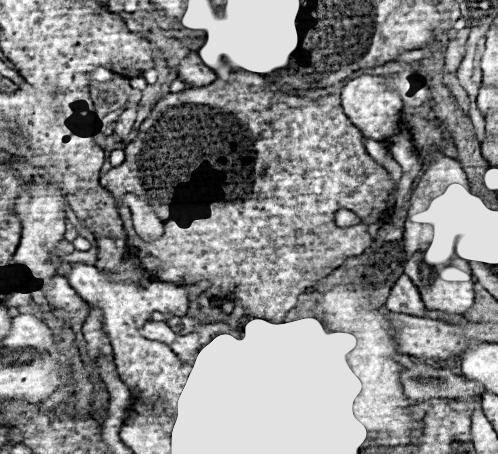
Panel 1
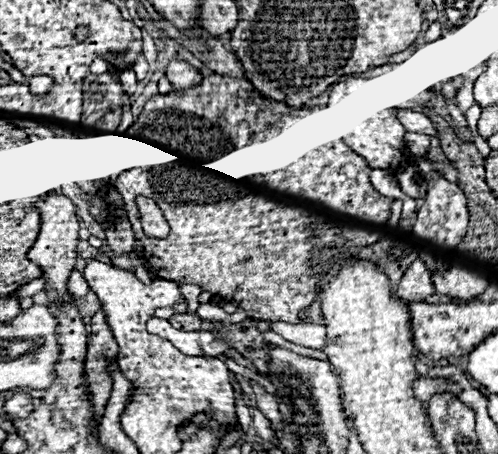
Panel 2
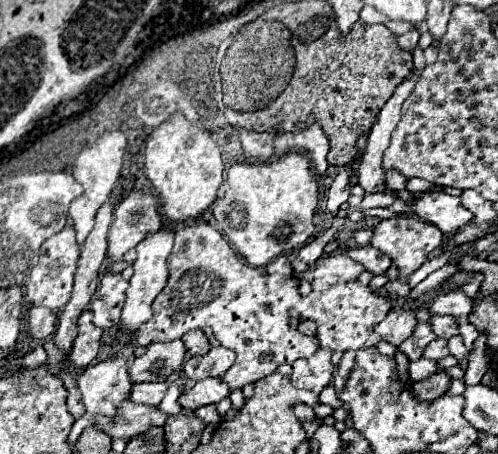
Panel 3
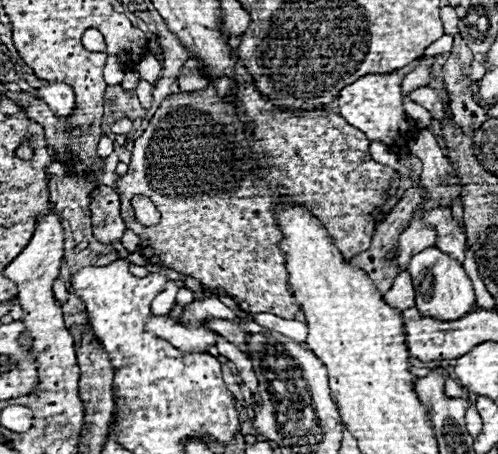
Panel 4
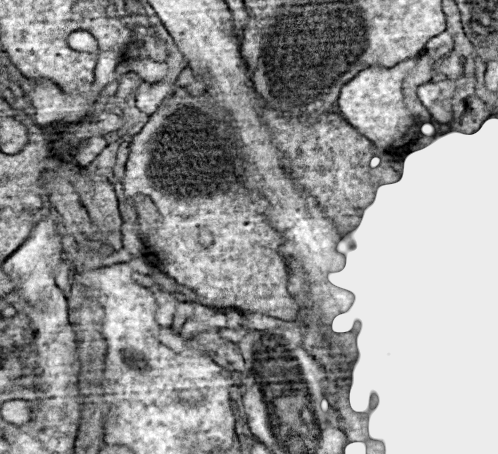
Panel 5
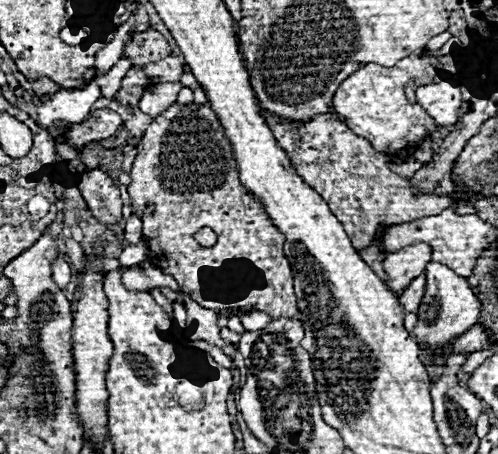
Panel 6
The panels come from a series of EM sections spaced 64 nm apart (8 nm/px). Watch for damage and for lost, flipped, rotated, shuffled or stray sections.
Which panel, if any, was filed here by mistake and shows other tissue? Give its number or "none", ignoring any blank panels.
3

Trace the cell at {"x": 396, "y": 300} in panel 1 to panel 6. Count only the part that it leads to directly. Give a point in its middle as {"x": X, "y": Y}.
{"x": 411, "y": 298}

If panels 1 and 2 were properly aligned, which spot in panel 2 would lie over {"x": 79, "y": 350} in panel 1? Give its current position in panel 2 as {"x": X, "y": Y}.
{"x": 86, "y": 342}

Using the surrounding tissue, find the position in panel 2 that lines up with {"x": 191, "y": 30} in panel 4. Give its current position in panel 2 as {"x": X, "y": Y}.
{"x": 182, "y": 24}

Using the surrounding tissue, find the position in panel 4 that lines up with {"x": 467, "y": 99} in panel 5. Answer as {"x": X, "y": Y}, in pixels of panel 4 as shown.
{"x": 466, "y": 102}

